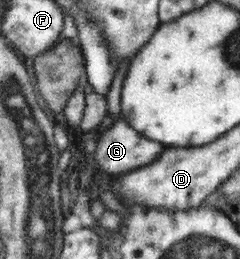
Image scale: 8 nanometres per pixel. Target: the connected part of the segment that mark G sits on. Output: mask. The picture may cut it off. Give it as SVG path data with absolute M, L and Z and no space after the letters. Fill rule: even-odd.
M116 119L105 127L96 141L94 161L103 173L128 172L159 158L167 145L139 137L124 120Z

